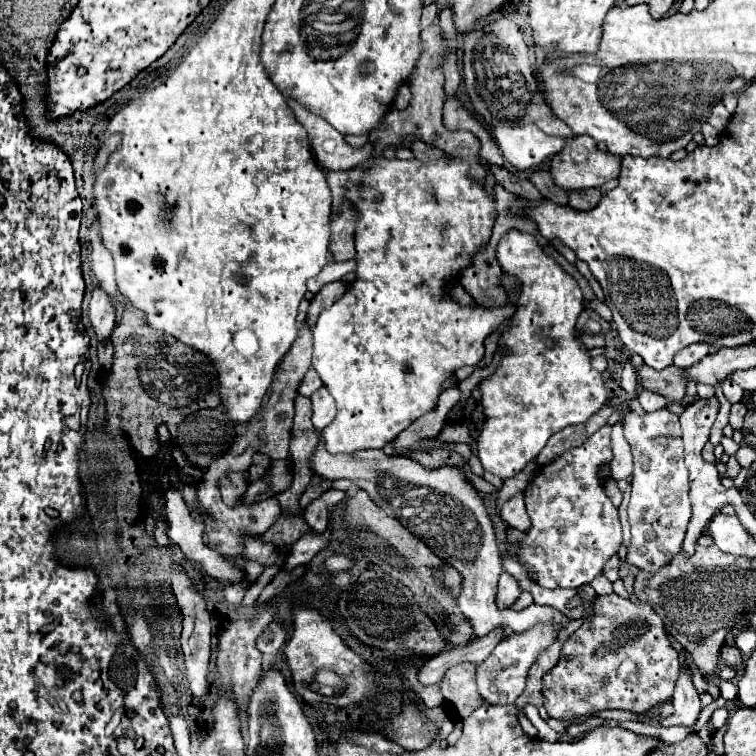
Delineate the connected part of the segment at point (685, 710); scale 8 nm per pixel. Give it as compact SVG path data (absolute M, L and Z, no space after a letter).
M682 665L682 675L676 681L676 691L672 695L672 707L674 713L670 717L666 717L662 721L664 727L674 727L674 725L682 725L692 729L698 715L700 715L700 697L698 691L692 683L692 673L688 669L688 665Z

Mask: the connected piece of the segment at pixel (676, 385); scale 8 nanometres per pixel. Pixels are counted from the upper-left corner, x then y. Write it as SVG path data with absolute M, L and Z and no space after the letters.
M642 365L638 369L638 379L642 383L642 389L660 393L668 401L680 401L686 393L686 381L682 375L682 369L670 365L668 369L652 369L648 365Z

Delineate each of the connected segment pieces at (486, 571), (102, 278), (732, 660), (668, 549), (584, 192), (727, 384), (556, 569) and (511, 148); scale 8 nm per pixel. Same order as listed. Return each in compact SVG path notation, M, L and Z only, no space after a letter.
M322 431L318 433L318 447L310 457L312 473L334 481L334 479L350 479L354 485L364 489L372 501L382 507L390 517L396 517L410 533L420 537L428 545L432 553L450 563L464 577L462 593L458 597L460 613L472 627L474 637L486 635L496 625L506 623L514 633L524 633L536 625L556 625L560 627L558 639L564 643L568 635L580 628L586 618L570 621L562 611L550 605L530 605L530 609L510 611L496 607L496 587L498 575L502 573L500 551L494 535L492 521L486 513L486 507L476 493L476 489L464 479L464 474L457 467L440 467L440 469L424 469L422 465L406 459L404 455L386 455L382 449L362 449L356 453L336 453L332 455L326 445Z
M96 233L92 235L90 245L92 245L92 253L90 253L92 271L96 273L96 279L102 285L102 289L114 299L114 305L116 305L118 293L116 293L116 281L114 281L114 259L112 259L112 253L102 245L102 239Z
M722 647L720 657L722 657L722 661L724 661L728 667L736 669L738 673L744 671L744 659L742 659L740 649L736 649L736 647Z
M665 408L644 415L628 409L624 411L620 425L634 455L632 495L628 505L632 543L628 547L626 563L644 571L658 571L682 549L686 525L692 515L688 501L688 469L682 455L684 447L678 415Z
M578 189L578 191L568 193L568 205L580 211L588 211L596 207L600 199L602 199L602 193L598 189Z
M726 378L722 383L722 390L730 403L738 403L742 400L744 391L736 383Z
M606 425L584 445L574 447L540 467L526 487L524 503L532 519L532 529L520 535L520 531L508 527L506 539L516 547L520 563L538 585L548 589L578 589L580 585L588 585L602 573L604 563L620 549L622 529L618 509L608 499L598 477L598 465L608 463L610 459L610 425Z
M490 125L490 131L492 131L492 137L494 137L496 145L500 147L504 159L518 171L524 171L524 169L530 169L530 167L542 163L548 155L556 155L564 147L564 139L548 137L536 125L520 125L520 127L514 127L514 125Z

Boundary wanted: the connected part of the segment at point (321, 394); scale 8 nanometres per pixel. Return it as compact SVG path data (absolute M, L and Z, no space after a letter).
M320 387L312 397L312 423L314 423L314 429L324 429L328 427L328 423L336 417L336 405L334 405L334 399L332 395L328 393L326 387Z

